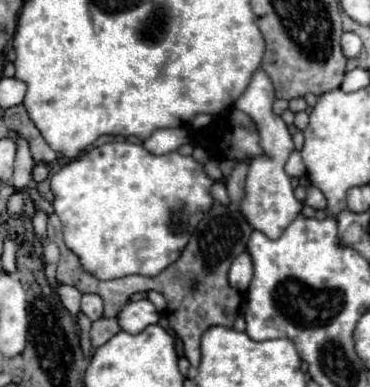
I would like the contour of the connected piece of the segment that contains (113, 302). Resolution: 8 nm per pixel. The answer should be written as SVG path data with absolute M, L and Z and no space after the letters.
M213 203L209 207L209 211L203 215L203 219L199 221L199 225L195 227L181 257L155 277L129 275L129 277L111 279L111 281L95 279L81 267L77 255L63 243L61 221L55 213L49 215L47 231L49 231L49 239L53 243L57 243L59 251L61 251L61 261L57 267L59 283L73 285L81 293L97 293L105 301L105 317L115 317L133 293L143 293L143 291L163 293L163 297L167 299L167 307L169 307L169 325L177 333L177 337L183 341L185 357L189 359L189 363L193 367L197 367L199 359L201 359L199 339L201 339L203 331L207 331L213 325L233 327L233 321L237 317L239 303L241 303L241 293L237 289L231 289L231 285L227 285L227 269L231 267L231 259L245 251L249 235L253 231L253 227L247 223L247 219L239 211L239 207Z

